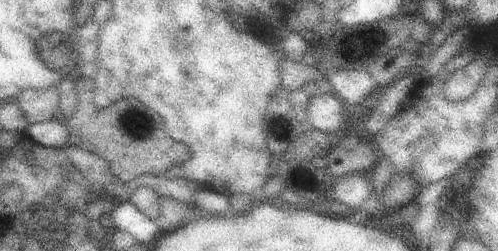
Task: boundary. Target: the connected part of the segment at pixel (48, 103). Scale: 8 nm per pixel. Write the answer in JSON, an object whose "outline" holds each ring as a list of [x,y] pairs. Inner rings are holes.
{"outline":[[[28,88],[28,90],[20,92],[16,102],[30,126],[54,120],[54,116],[58,114],[58,108],[60,108],[58,88],[38,88],[38,90]]]}

